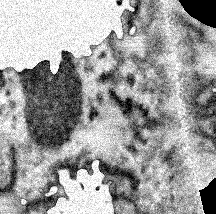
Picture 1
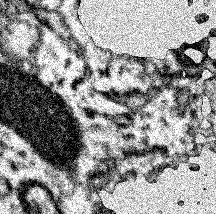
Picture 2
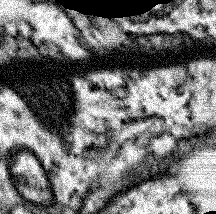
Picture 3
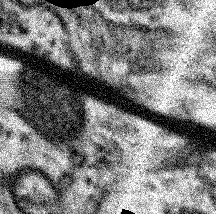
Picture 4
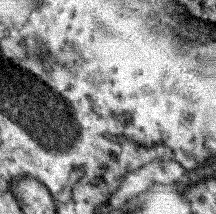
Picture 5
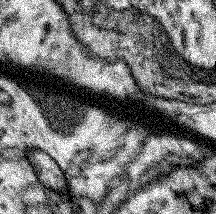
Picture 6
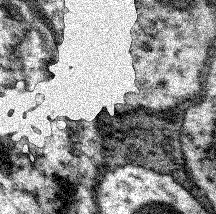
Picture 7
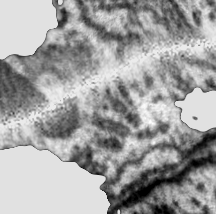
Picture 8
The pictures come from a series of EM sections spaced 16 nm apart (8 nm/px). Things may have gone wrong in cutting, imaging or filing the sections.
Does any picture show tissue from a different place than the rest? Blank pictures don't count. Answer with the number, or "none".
7

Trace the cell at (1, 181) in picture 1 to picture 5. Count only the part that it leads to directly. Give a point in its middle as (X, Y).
(35, 200)

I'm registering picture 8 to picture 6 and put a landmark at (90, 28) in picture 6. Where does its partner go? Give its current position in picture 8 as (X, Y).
(99, 12)

